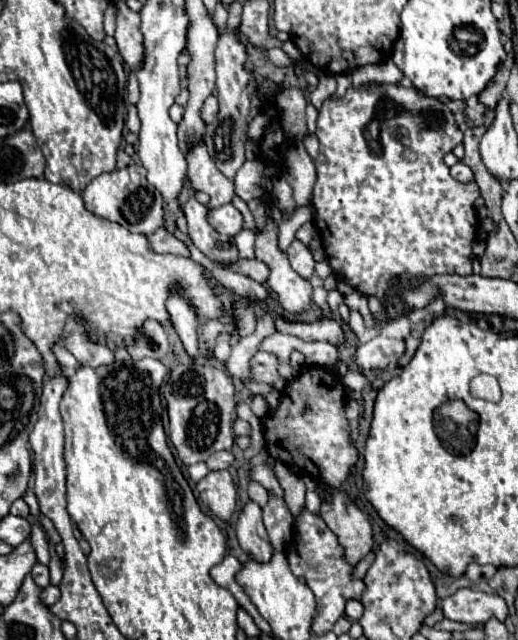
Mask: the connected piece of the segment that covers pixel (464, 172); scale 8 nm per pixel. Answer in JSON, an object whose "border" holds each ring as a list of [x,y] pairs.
{"border":[[[456,164],[450,168],[450,174],[460,180],[460,182],[472,182],[474,176],[472,176],[472,170],[466,166],[466,164]]]}

